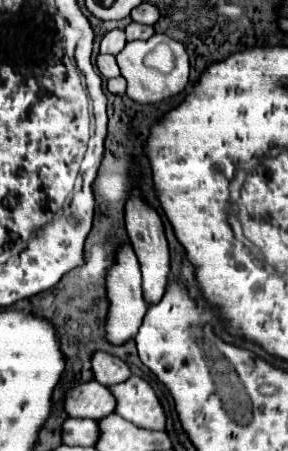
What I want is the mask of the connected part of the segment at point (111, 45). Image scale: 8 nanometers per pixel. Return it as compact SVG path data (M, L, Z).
M111 30L101 40L101 54L119 54L125 46L125 32L123 30Z

